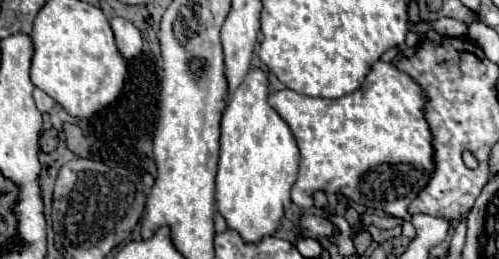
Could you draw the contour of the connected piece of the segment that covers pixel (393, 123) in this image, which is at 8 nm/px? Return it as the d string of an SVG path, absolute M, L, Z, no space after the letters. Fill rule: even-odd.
M385 61L373 63L361 87L341 99L315 99L291 89L269 93L269 105L289 125L301 151L299 179L291 191L293 203L301 209L311 209L313 193L341 193L349 201L411 221L407 205L419 195L433 173L433 145L429 125L423 117L423 103L425 99L419 85L407 73L401 73Z

